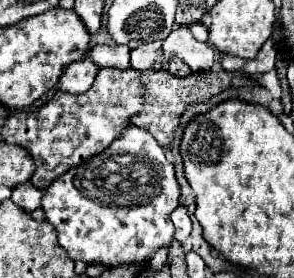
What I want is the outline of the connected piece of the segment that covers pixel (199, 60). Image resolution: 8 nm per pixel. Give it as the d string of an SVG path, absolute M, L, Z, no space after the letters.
M173 26L171 34L163 40L165 58L179 56L193 72L207 72L215 62L215 50L205 42L197 42L187 26Z

